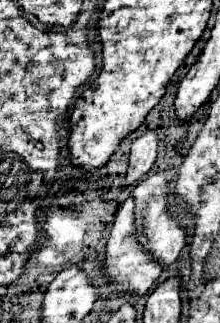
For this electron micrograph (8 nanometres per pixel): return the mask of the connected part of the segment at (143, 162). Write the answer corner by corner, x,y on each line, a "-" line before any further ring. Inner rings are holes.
147,131
145,135
141,135
139,139
135,139
131,143
131,155
129,155
129,169
127,169
127,177
125,177
125,187
137,183
139,179
143,179
155,165
157,159
157,133
155,131

